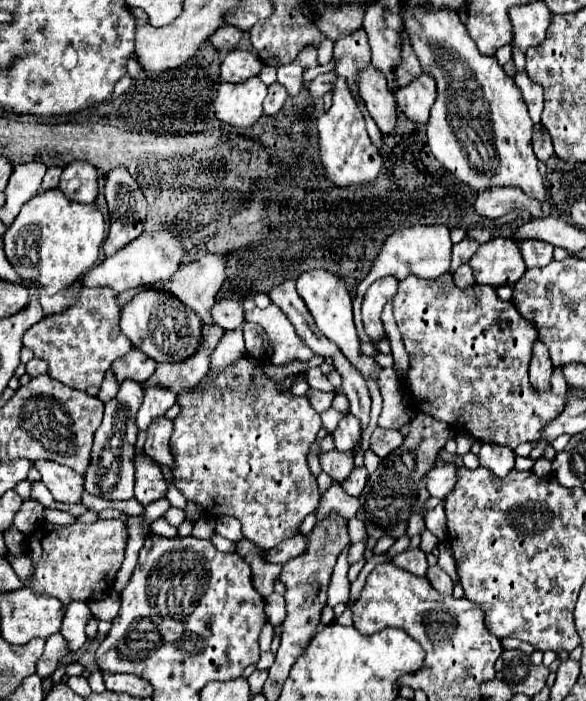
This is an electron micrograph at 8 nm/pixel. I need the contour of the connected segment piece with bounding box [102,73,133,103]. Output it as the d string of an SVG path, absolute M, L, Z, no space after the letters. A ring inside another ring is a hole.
M126 73L122 79L120 79L116 84L115 87L113 89L113 93L110 99L105 100L102 103L109 103L114 101L115 99L117 99L120 95L122 94L126 94L126 92L128 92L129 88L131 87L133 82L133 79L131 78L131 76Z

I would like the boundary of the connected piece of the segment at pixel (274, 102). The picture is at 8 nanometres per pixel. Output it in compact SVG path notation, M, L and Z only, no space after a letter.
M278 82L268 86L268 96L264 100L264 116L276 116L284 106L286 96L288 96L286 90Z

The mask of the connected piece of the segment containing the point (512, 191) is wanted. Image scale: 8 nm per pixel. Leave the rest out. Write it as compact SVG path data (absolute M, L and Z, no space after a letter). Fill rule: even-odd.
M492 188L480 192L474 202L474 212L486 218L500 218L506 212L522 208L532 214L532 218L542 218L542 206L536 198L528 198L518 188Z

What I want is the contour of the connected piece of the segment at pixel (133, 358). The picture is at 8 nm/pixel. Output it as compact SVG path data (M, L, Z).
M130 350L130 354L124 354L122 358L112 362L112 372L118 384L122 384L124 380L142 384L146 378L150 378L150 374L154 374L154 370L156 362L150 362L150 358L146 358L146 354L142 354L140 350Z

